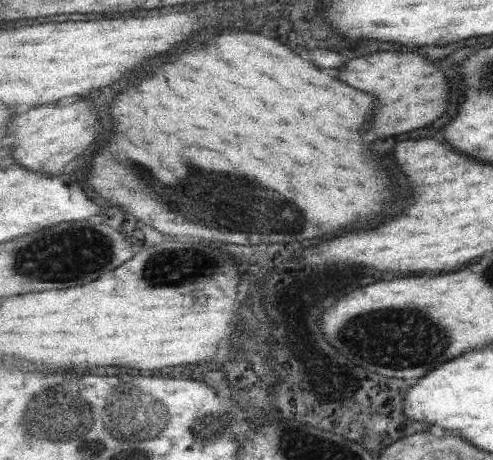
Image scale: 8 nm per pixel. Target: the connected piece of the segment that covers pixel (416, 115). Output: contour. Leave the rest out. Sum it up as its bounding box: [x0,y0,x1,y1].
[340,51,452,137]

